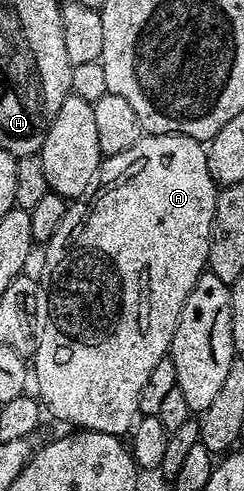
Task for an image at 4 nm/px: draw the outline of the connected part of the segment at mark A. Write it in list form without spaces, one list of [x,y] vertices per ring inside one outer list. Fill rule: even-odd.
[[[148,135],[132,145],[132,149],[124,149],[124,153],[116,153],[101,160],[97,180],[84,201],[67,206],[64,221],[60,221],[60,229],[45,244],[46,251],[46,300],[48,309],[40,323],[38,348],[32,357],[32,379],[38,382],[37,398],[43,408],[50,411],[62,423],[84,431],[99,431],[119,437],[125,436],[133,428],[138,414],[138,398],[140,389],[144,389],[152,368],[160,360],[167,358],[172,345],[172,337],[176,333],[176,325],[180,321],[180,309],[184,309],[184,301],[188,301],[188,293],[192,293],[192,285],[207,270],[208,249],[210,248],[210,230],[214,224],[214,210],[218,200],[219,188],[212,173],[208,169],[206,147],[199,140],[183,135]]]

